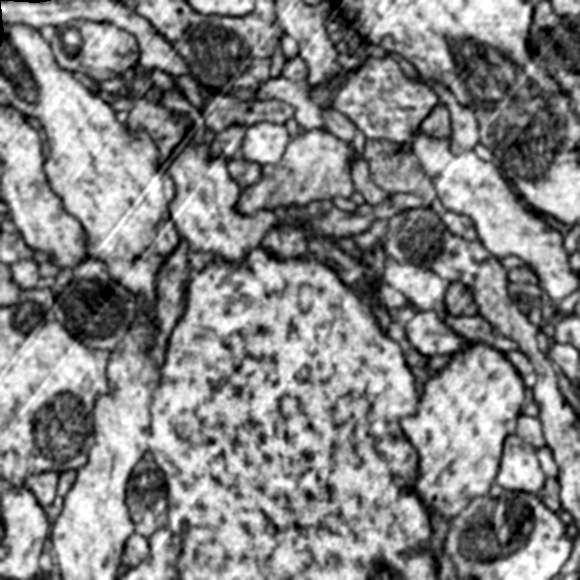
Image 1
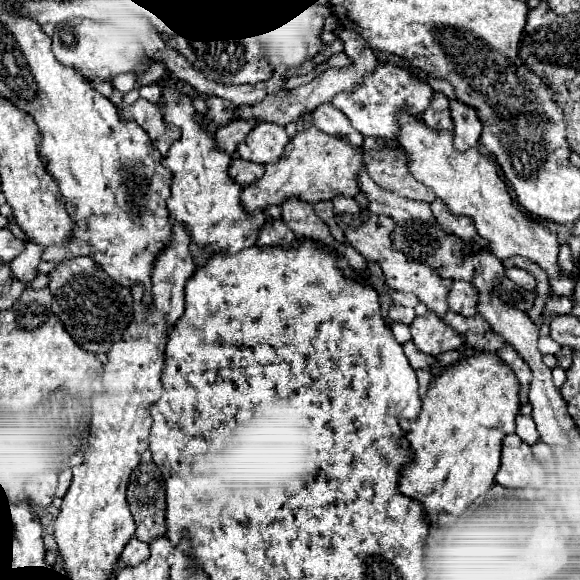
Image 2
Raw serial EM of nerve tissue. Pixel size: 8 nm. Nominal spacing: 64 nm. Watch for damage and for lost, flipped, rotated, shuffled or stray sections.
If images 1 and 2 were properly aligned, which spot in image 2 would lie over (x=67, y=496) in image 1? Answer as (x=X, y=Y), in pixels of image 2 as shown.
(x=67, y=496)

